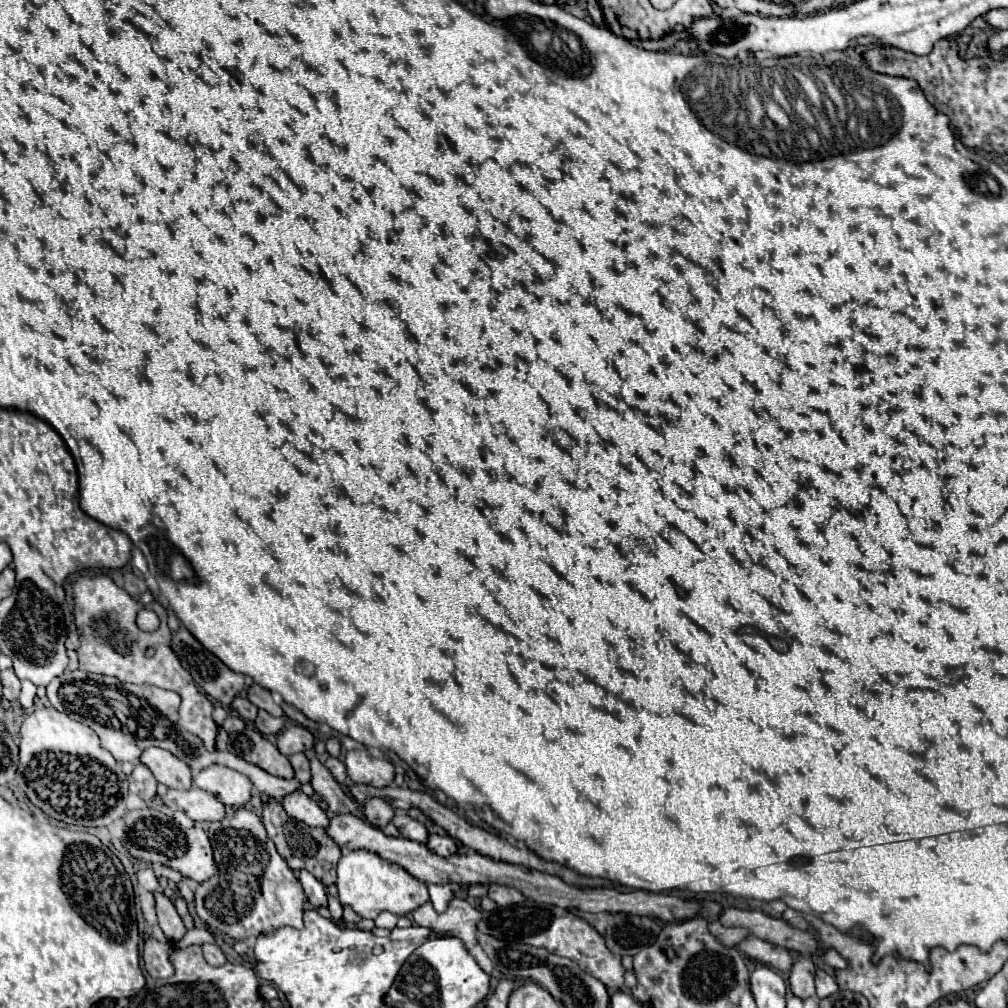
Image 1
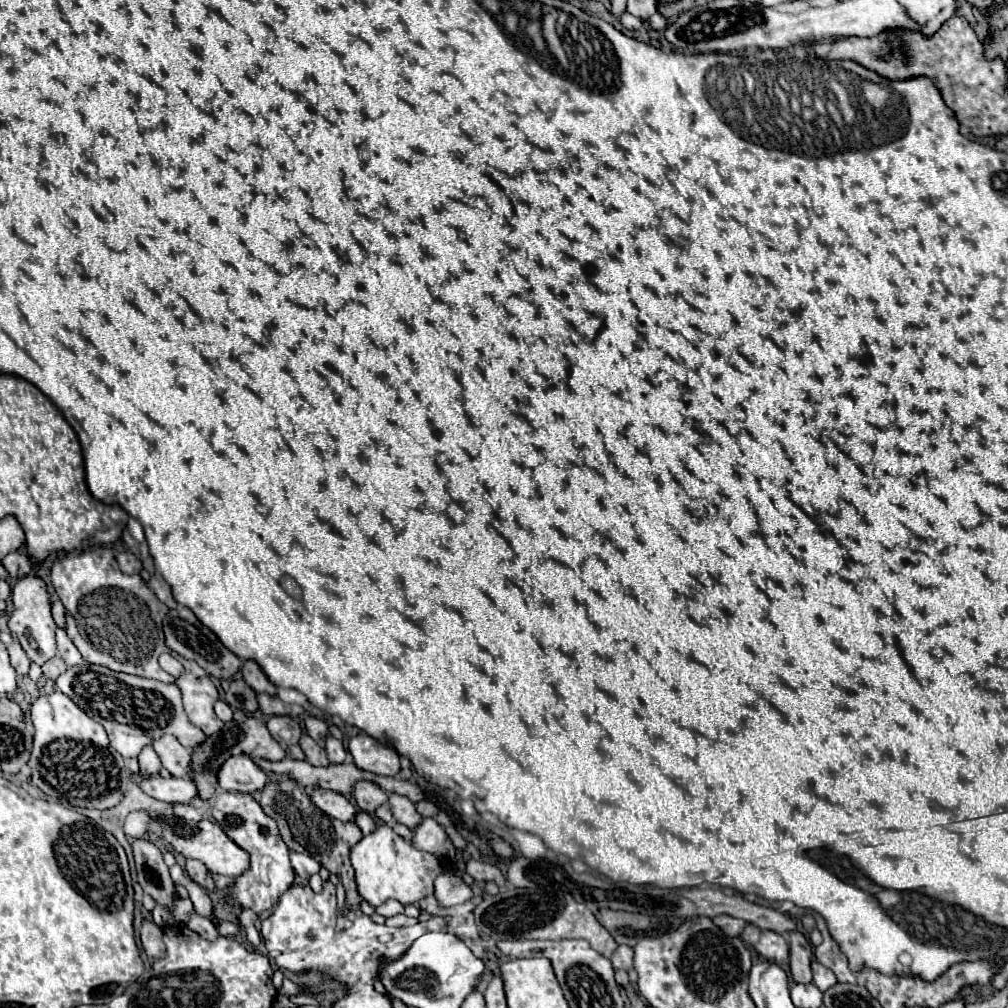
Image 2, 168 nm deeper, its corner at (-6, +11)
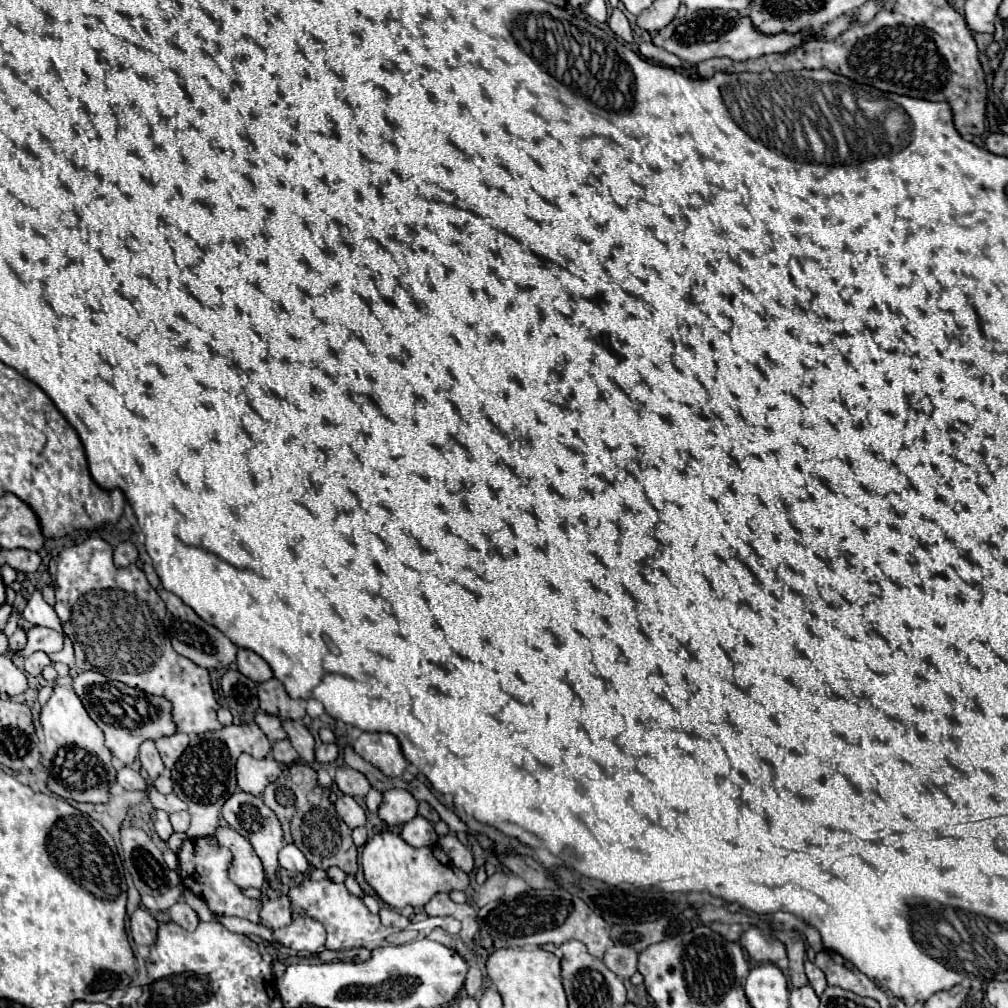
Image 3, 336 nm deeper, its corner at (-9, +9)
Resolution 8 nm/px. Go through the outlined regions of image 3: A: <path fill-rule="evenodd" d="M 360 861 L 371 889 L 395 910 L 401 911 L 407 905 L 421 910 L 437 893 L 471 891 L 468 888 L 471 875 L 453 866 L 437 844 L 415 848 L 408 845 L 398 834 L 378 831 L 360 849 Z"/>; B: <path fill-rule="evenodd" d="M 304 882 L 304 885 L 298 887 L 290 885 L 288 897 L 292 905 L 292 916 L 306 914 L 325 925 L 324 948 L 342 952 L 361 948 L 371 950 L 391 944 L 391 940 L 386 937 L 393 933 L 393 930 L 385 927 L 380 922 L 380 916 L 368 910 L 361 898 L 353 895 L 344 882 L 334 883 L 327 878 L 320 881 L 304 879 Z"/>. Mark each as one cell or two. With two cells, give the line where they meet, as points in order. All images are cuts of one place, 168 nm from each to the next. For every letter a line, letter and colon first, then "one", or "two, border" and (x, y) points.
A: one
B: one

